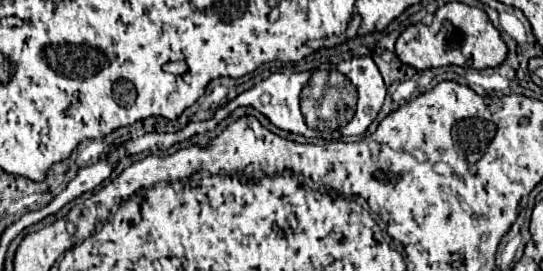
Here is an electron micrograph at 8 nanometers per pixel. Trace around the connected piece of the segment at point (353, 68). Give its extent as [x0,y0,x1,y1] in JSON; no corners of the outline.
[337,57,386,135]

